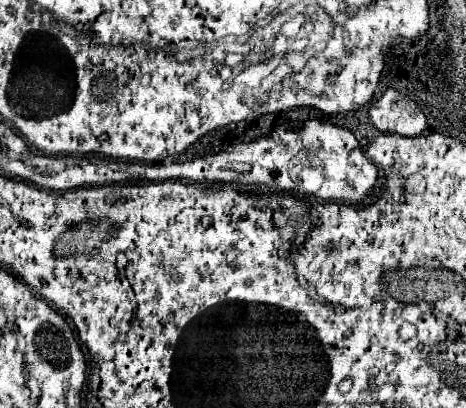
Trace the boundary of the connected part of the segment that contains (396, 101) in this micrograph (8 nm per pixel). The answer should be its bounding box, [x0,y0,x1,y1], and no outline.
[370,88,426,136]

